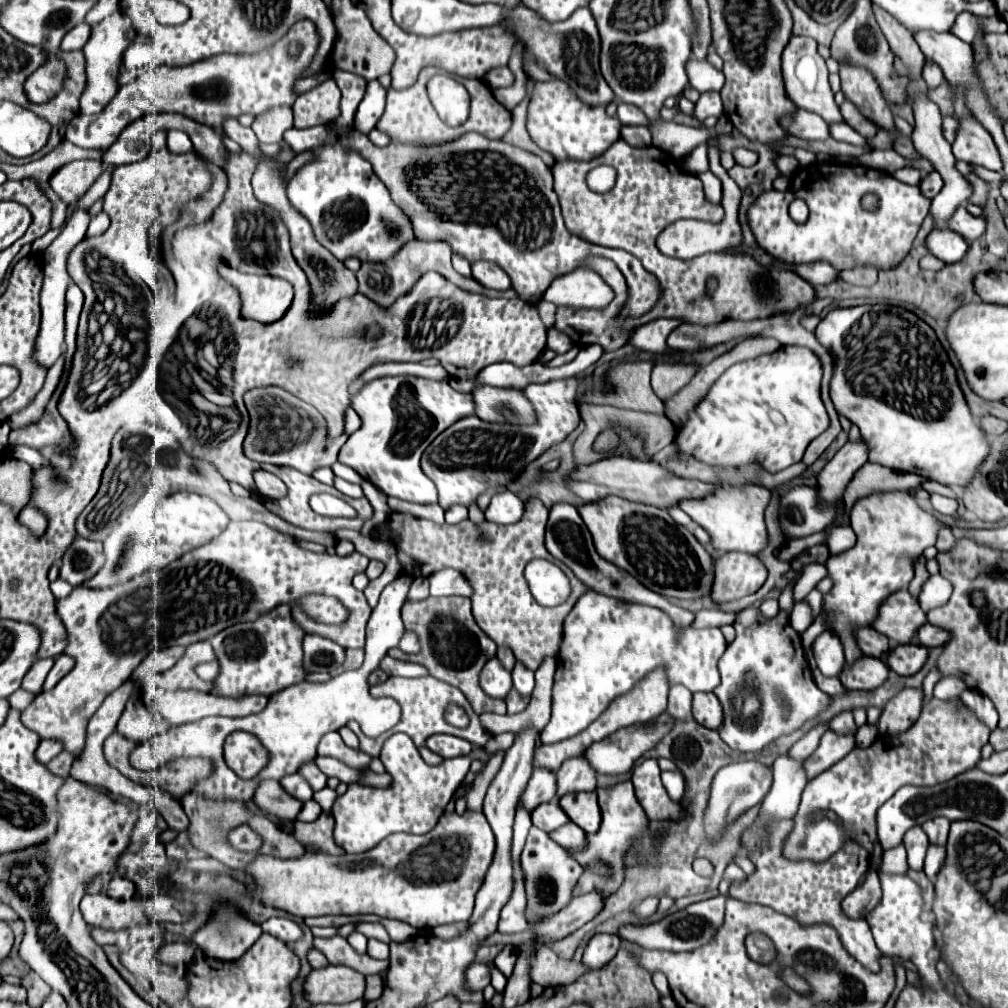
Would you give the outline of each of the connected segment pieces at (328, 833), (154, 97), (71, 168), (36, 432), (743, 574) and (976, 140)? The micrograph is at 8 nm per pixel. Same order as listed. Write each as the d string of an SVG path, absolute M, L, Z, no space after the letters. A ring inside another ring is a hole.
M320 814L318 820L306 824L306 822L294 822L294 836L300 844L304 846L314 846L318 848L318 852L322 854L330 854L330 856L338 856L344 854L344 850L334 842L332 836L334 830L334 818L330 814Z
M298 20L274 46L256 54L218 54L182 68L162 64L148 70L144 76L138 76L132 84L122 86L116 98L112 98L100 114L78 114L66 130L66 140L82 148L110 148L128 124L146 114L178 112L200 124L222 128L228 118L238 118L242 114L260 116L274 106L292 106L298 96L294 84L310 68L318 44L320 34L316 24L312 20ZM292 38L306 38L304 50L298 58L290 58L286 52Z
M74 160L74 162L62 166L50 178L50 188L64 203L70 205L93 185L103 170L102 160Z
M64 370L62 380L60 380L56 392L52 394L52 398L48 402L48 410L44 412L44 418L36 424L24 426L20 430L12 430L10 432L10 438L12 438L10 444L24 444L24 446L30 446L34 450L52 448L60 454L68 454L76 446L74 434L70 432L66 420L60 418L60 412L58 412L58 402L60 402L62 390L66 388L68 372L70 370Z
M724 552L716 558L716 586L712 600L722 604L756 592L766 582L768 570L756 554Z
M972 116L958 120L958 130L956 130L956 138L952 144L952 152L956 160L978 164L996 172L1002 170L1002 162L1000 162L996 144L992 142L992 136Z

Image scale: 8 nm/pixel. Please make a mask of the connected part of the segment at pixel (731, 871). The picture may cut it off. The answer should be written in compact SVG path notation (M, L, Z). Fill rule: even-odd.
M728 864L728 868L726 868L726 872L724 872L724 878L722 878L722 882L719 885L720 894L728 894L728 888L732 886L732 882L744 882L746 880L746 874L744 874L744 870L740 868L740 866L736 866L736 864Z

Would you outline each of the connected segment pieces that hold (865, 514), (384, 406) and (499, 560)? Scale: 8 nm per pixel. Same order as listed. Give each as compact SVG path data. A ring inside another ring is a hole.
M904 490L872 492L870 496L860 498L850 510L850 524L858 536L856 546L826 560L828 578L834 586L822 598L826 630L840 638L846 666L864 656L856 642L856 630L872 626L884 600L894 592L908 588L914 578L914 560L922 556L924 548L936 544L936 534L942 526L932 514L916 504L916 498L910 492Z
M410 374L384 376L364 384L352 398L352 408L362 418L362 426L342 446L338 462L354 468L386 496L418 504L436 504L436 486L422 472L420 456L442 430L458 418L474 414L472 394L458 394L450 390L448 382L434 382Z
M528 500L526 502L526 512L522 516L520 522L510 524L510 526L498 526L498 524L490 524L490 522L482 522L482 524L472 524L470 520L464 520L456 526L438 526L430 520L420 520L414 518L410 514L396 514L396 530L400 532L400 540L396 544L398 548L398 556L400 562L404 566L404 572L410 576L430 576L432 572L440 570L440 568L456 568L464 574L468 574L468 580L472 582L474 594L472 594L472 614L478 622L478 626L496 642L496 644L506 644L512 648L516 660L524 662L530 670L538 670L540 664L544 662L544 658L552 656L556 658L560 652L560 644L562 644L562 624L568 616L568 612L572 610L572 606L576 604L576 600L588 590L574 574L570 576L570 584L572 584L572 594L560 606L556 608L544 608L540 606L530 590L528 590L528 582L524 578L524 568L532 558L544 558L550 560L554 564L558 564L560 568L568 568L566 564L558 562L556 558L552 558L544 546L544 528L546 528L546 520L548 520L548 510L544 508L544 504L540 500Z

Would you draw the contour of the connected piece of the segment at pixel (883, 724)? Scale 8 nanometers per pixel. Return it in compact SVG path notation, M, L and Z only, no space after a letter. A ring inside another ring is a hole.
M904 688L888 706L882 710L878 720L878 734L900 734L906 732L922 712L922 692L914 688Z

